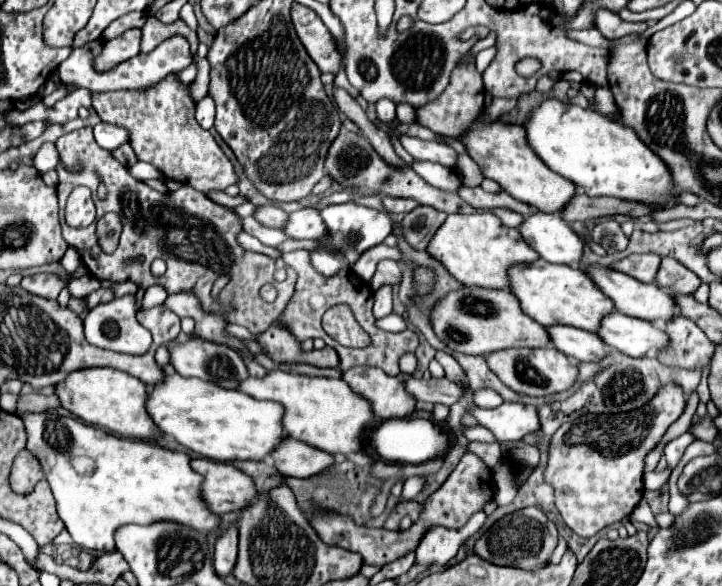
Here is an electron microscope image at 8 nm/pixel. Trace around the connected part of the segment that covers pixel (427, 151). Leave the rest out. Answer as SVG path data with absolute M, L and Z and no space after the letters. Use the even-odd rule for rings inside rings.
M402 135L400 143L418 161L434 161L448 169L454 169L454 165L456 165L456 151L444 143L422 141L422 139L408 137L408 135Z

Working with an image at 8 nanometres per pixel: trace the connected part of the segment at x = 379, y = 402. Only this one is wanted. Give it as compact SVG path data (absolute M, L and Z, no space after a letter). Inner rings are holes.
M350 367L342 371L342 379L354 393L372 405L376 419L386 421L394 417L408 417L414 411L416 401L412 395L406 395L402 381L386 375L378 367Z

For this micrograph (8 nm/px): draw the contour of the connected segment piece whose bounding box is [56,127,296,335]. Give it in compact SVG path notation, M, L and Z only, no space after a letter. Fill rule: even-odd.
M84 127L84 129L62 135L56 141L56 149L60 155L60 165L56 167L56 173L58 173L56 191L60 199L62 235L68 245L78 249L82 263L88 267L88 271L96 279L100 281L102 279L110 279L110 281L130 279L144 289L148 289L150 285L162 285L166 287L168 293L198 291L198 299L202 299L202 303L206 303L210 311L220 311L224 303L234 303L234 313L230 317L230 323L248 327L254 335L264 333L278 319L278 315L282 313L282 307L286 307L286 303L290 301L296 275L290 271L290 267L286 267L282 259L272 259L272 257L242 249L236 241L236 235L242 231L240 219L230 209L216 205L204 193L194 191L192 187L184 187L184 185L178 191L168 193L168 195L154 191L144 181L134 179L128 167L120 163L110 151L98 147L92 135L92 127ZM74 163L82 163L84 171L74 175L64 169ZM76 185L86 185L92 189L92 199L96 205L96 219L100 219L108 211L114 211L120 215L122 235L120 235L120 243L114 253L108 255L100 249L98 239L96 239L96 223L84 229L74 229L64 221L66 197ZM100 185L106 187L104 199L98 199L96 195ZM142 255L144 255L144 261L138 259ZM154 259L164 259L166 263L166 273L160 277L154 277L150 273L150 263ZM282 267L288 271L288 275L284 281L278 283L272 275L276 269L282 269ZM222 273L232 273L232 279L214 299L212 285ZM264 283L272 283L276 287L278 297L274 303L266 303L260 297L260 287ZM218 303L220 307L214 307Z

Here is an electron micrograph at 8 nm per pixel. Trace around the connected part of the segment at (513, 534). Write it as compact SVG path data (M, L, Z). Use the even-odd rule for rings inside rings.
M526 507L520 511L514 511L510 515L504 515L500 521L496 521L474 545L474 553L494 565L504 567L520 567L520 569L538 569L544 565L554 547L556 547L558 531L554 523L544 515L540 507Z

